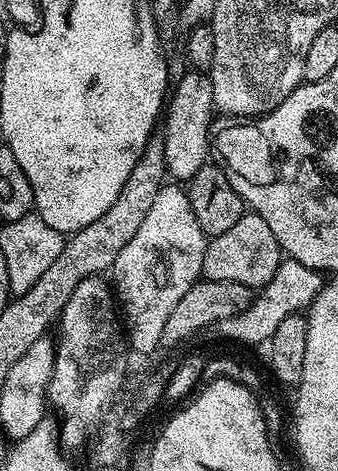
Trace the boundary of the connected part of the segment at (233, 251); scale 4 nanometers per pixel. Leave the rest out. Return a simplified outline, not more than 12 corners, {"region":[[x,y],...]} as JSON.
{"region":[[246,213],[207,240],[202,275],[261,289],[282,252]]}

